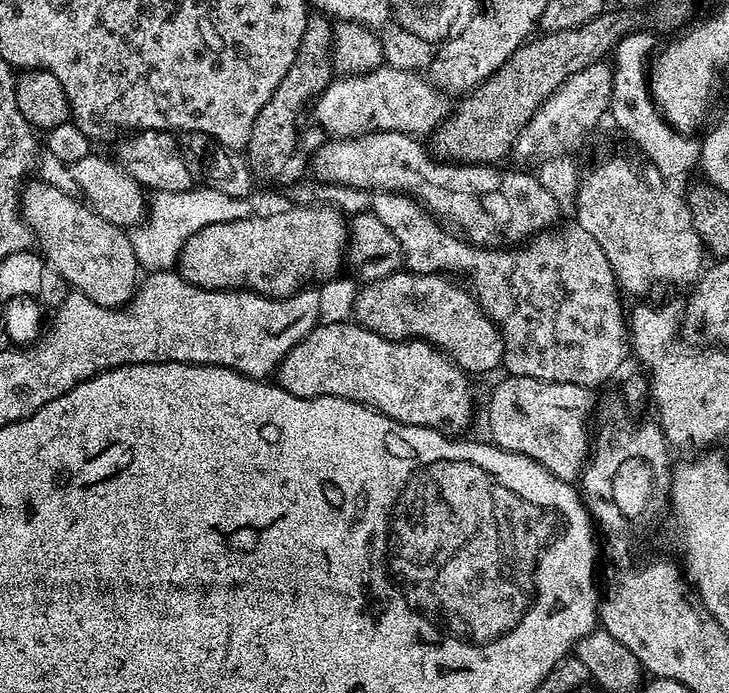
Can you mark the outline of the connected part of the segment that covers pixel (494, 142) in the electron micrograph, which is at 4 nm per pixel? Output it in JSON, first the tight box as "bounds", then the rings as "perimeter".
{"bounds":[430,10,640,165],"perimeter":[[[604,10],[600,15],[590,18],[589,21],[574,29],[558,30],[557,32],[545,32],[529,39],[520,45],[518,50],[490,78],[486,78],[481,84],[477,84],[463,97],[460,106],[448,114],[431,133],[430,148],[437,157],[446,162],[463,162],[465,164],[495,165],[496,160],[503,156],[512,156],[516,140],[522,129],[534,118],[534,114],[551,95],[559,90],[560,86],[567,82],[572,75],[578,74],[584,67],[591,63],[598,63],[611,57],[615,46],[625,35],[639,29],[640,12],[636,10],[619,10],[612,12]]]}

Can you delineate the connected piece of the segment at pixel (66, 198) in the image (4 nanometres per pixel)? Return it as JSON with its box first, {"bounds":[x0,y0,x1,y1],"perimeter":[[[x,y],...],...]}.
{"bounds":[22,182,138,307],"perimeter":[[[49,182],[41,183],[23,185],[22,215],[28,221],[28,226],[32,229],[33,237],[38,241],[38,248],[44,259],[54,266],[54,270],[62,274],[62,278],[75,291],[98,302],[98,306],[124,307],[136,295],[138,287],[138,276],[136,280],[138,265],[131,235],[121,225],[106,222],[106,218],[99,216],[83,199],[77,198],[71,191],[64,191]]]}

